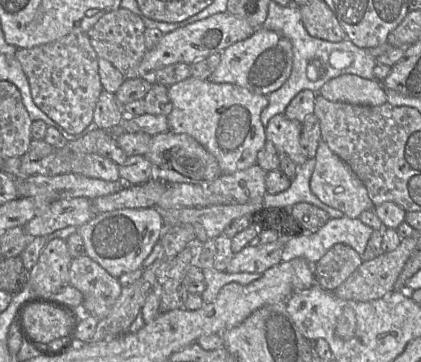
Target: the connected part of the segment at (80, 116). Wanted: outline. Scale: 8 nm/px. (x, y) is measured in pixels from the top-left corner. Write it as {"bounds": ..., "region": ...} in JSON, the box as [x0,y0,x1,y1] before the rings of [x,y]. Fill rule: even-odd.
{"bounds":[16,33,103,134],"region":[[[70,33],[52,43],[17,49],[16,58],[28,79],[35,105],[67,133],[77,134],[93,123],[96,102],[103,87],[98,74],[98,56],[86,33]]]}

